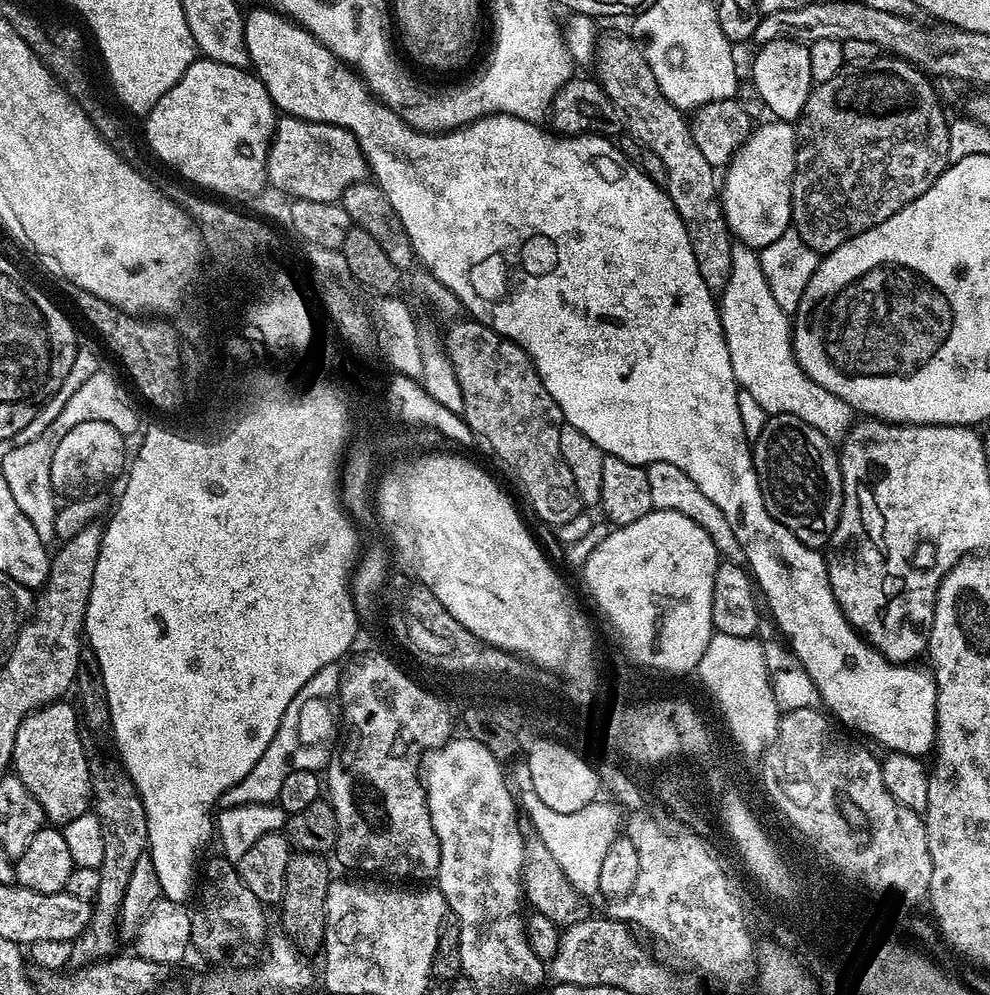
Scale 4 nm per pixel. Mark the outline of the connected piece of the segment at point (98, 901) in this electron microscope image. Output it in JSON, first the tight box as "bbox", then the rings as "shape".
{"bbox":[72,760,148,966],"shape":[[[113,760],[91,761],[92,766],[92,803],[100,825],[104,849],[98,874],[98,894],[92,904],[92,917],[88,929],[77,936],[72,946],[72,964],[83,966],[117,955],[118,929],[120,927],[120,907],[126,898],[126,886],[130,886],[130,874],[148,850],[148,827],[146,810],[138,790],[128,773],[119,770]]]}

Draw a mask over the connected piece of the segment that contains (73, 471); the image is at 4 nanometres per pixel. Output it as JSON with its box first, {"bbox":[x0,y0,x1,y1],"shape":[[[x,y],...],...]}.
{"bbox":[50,422,126,498],"shape":[[[81,422],[74,426],[55,447],[50,469],[52,491],[60,498],[83,498],[104,490],[120,471],[120,475],[125,471],[124,442],[126,436],[108,422]]]}

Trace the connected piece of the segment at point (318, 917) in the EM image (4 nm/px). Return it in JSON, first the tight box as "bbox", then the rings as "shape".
{"bbox":[278,851,333,953],"shape":[[[293,851],[286,862],[286,886],[284,896],[278,905],[280,920],[284,923],[283,935],[287,936],[301,953],[319,953],[324,946],[324,927],[326,926],[326,894],[332,885],[333,873],[328,873],[328,864],[321,853]]]}

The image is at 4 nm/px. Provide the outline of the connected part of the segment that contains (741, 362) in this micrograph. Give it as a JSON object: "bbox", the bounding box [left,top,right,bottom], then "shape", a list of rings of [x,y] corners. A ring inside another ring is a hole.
{"bbox":[718,243,854,445],"shape":[[[733,243],[730,278],[719,293],[718,307],[737,385],[769,414],[802,418],[802,422],[814,426],[833,445],[843,444],[854,423],[852,407],[842,402],[838,394],[830,394],[826,386],[818,386],[818,382],[798,366],[798,358],[792,349],[793,321],[789,313],[778,306],[778,298],[774,298],[766,274],[762,274],[757,249]]]}

